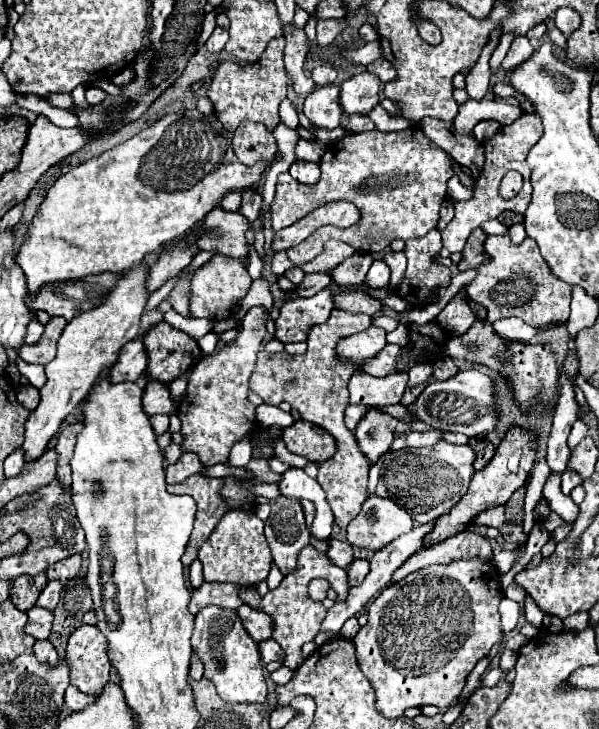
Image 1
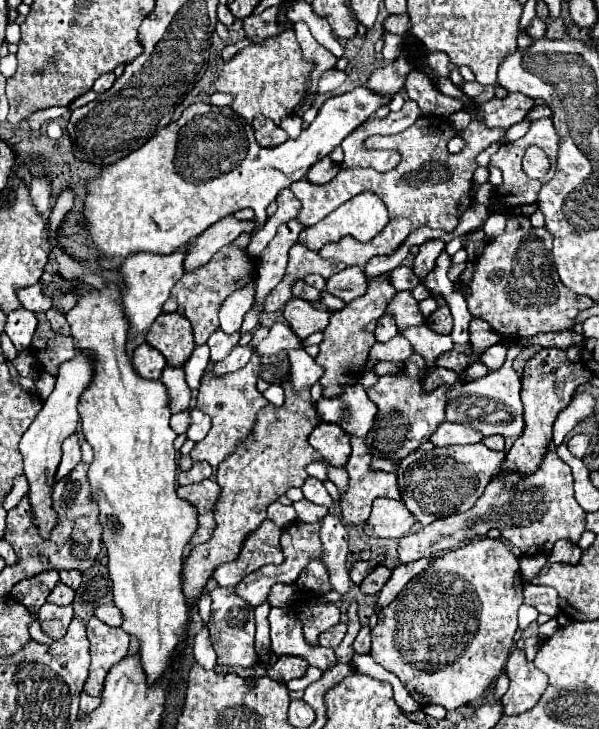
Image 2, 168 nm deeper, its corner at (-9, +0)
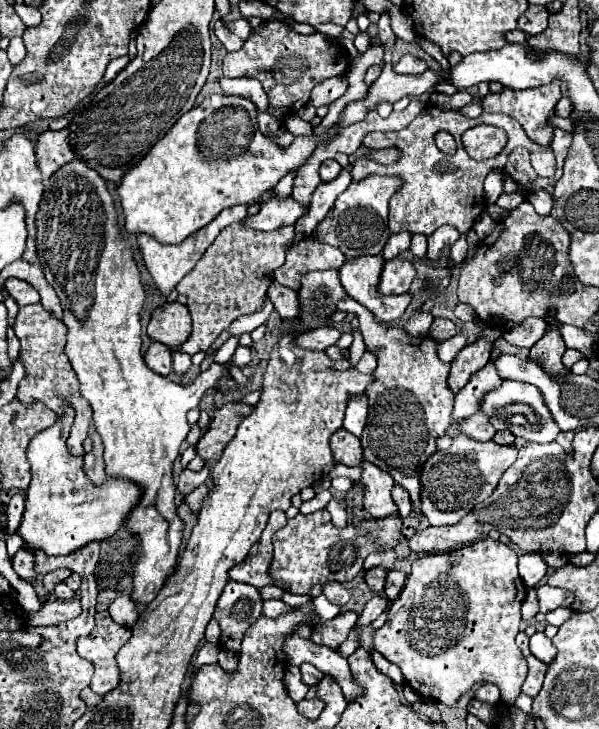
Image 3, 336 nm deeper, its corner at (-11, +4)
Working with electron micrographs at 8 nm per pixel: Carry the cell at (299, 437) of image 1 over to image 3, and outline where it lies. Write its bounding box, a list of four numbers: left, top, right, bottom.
[329,428,363,466]

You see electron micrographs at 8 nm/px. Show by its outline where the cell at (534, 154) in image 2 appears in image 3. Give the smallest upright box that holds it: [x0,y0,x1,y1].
[351,106,555,236]

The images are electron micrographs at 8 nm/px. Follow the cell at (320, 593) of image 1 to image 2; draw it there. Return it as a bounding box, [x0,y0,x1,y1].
[321,514,349,594]

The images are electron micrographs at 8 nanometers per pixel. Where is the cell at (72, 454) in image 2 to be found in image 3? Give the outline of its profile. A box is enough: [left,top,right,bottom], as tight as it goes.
[13,304,91,456]

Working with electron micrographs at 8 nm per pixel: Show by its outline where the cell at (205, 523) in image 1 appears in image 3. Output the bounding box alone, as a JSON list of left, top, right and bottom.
[185,484,209,514]

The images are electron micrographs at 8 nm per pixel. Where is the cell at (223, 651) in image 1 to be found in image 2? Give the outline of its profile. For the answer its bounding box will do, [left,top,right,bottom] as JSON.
[209,586,257,668]

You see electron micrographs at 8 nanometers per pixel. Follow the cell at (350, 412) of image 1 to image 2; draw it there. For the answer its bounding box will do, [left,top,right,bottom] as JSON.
[317,382,375,438]

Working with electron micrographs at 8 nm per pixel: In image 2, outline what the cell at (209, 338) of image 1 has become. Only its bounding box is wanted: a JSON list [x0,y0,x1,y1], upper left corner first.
[185,346,209,390]

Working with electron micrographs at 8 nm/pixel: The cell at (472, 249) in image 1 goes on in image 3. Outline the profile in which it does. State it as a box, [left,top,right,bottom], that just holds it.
[429,318,457,340]

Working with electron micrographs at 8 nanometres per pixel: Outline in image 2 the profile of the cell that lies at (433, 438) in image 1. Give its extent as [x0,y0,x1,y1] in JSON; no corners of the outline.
[431,422,483,446]

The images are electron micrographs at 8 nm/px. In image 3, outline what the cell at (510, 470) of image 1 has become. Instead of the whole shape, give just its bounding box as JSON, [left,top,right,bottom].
[529,320,571,378]

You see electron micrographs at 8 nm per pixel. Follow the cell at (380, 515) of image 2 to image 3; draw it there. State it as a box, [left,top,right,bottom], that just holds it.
[361,462,399,518]

